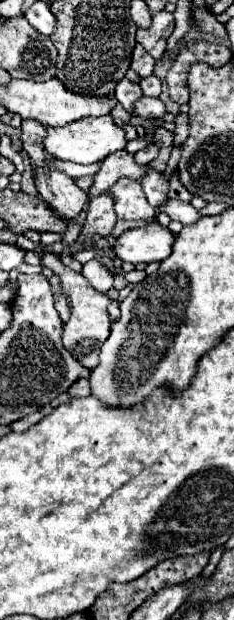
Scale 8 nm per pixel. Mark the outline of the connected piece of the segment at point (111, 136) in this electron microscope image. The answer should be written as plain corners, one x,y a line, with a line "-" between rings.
109,114
99,118
81,118
79,122
71,122
67,126
47,128
47,136
43,138
43,150
59,160
69,160
77,164
93,164
107,154
113,154
117,150
123,150
127,146
125,130
115,126
113,118

